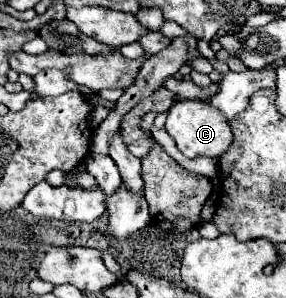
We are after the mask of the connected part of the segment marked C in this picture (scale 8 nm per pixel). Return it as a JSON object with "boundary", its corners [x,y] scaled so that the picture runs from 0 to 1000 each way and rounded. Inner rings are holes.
{"boundary":[[[622,339],[594,359],[587,399],[580,399],[580,440],[615,473],[615,493],[629,513],[657,534],[678,534],[692,520],[727,527],[769,527],[776,507],[790,507],[790,487],[804,487],[804,419],[776,406],[769,379],[748,379],[748,359],[713,339]]]}

